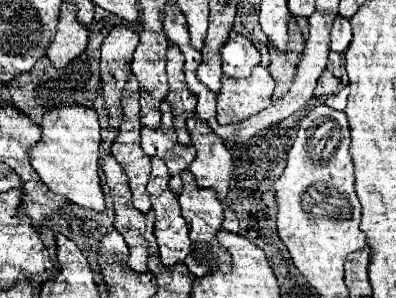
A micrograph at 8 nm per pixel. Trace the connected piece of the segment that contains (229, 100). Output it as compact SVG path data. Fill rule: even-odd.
M256 66L248 78L222 78L222 88L216 98L218 124L242 122L272 102L274 80L264 66Z

